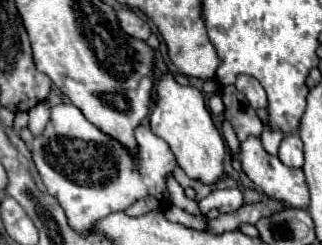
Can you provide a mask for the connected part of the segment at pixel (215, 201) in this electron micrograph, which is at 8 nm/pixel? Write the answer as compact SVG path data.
M216 189L208 197L202 199L202 211L208 213L210 209L218 209L220 213L236 211L242 207L242 191L240 189Z

